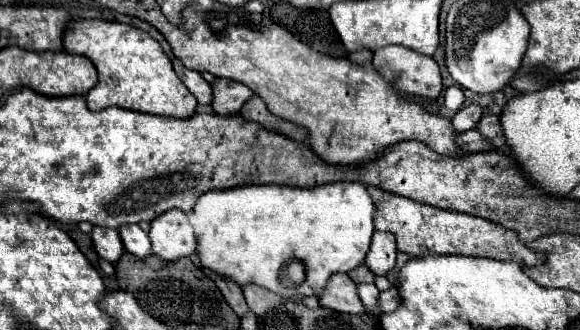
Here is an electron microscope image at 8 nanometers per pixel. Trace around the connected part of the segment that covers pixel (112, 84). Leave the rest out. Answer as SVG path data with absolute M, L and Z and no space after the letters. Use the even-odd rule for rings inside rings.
M105 20L71 22L63 36L63 48L69 54L87 56L99 72L99 84L87 94L91 110L119 106L171 118L191 118L197 110L195 96L181 84L159 42L139 28Z

